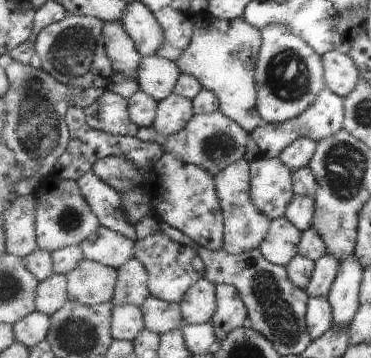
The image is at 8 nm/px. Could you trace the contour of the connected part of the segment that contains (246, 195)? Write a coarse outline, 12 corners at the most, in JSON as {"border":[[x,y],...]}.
{"border":[[251,162],[216,175],[225,249],[260,249],[271,220],[252,197]]}

